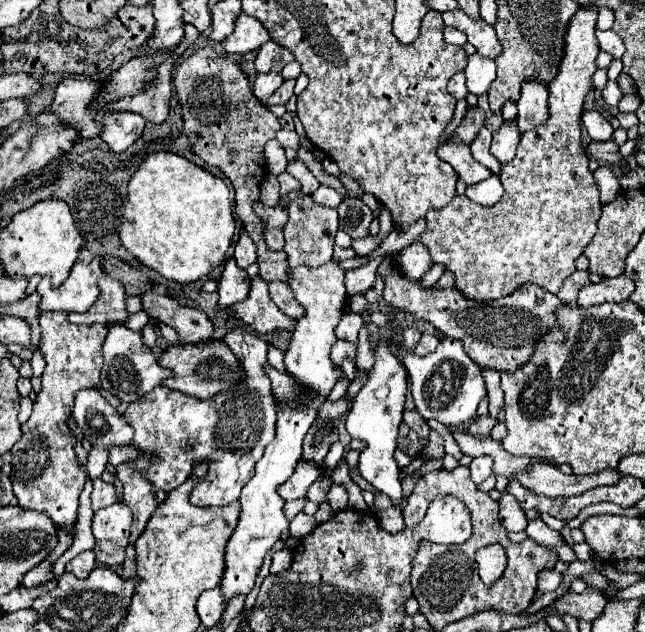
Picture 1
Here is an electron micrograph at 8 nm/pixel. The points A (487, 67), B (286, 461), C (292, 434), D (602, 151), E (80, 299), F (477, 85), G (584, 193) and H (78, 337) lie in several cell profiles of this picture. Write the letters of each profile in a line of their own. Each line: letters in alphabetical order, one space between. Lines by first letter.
A F
B C
D
E
G
H

